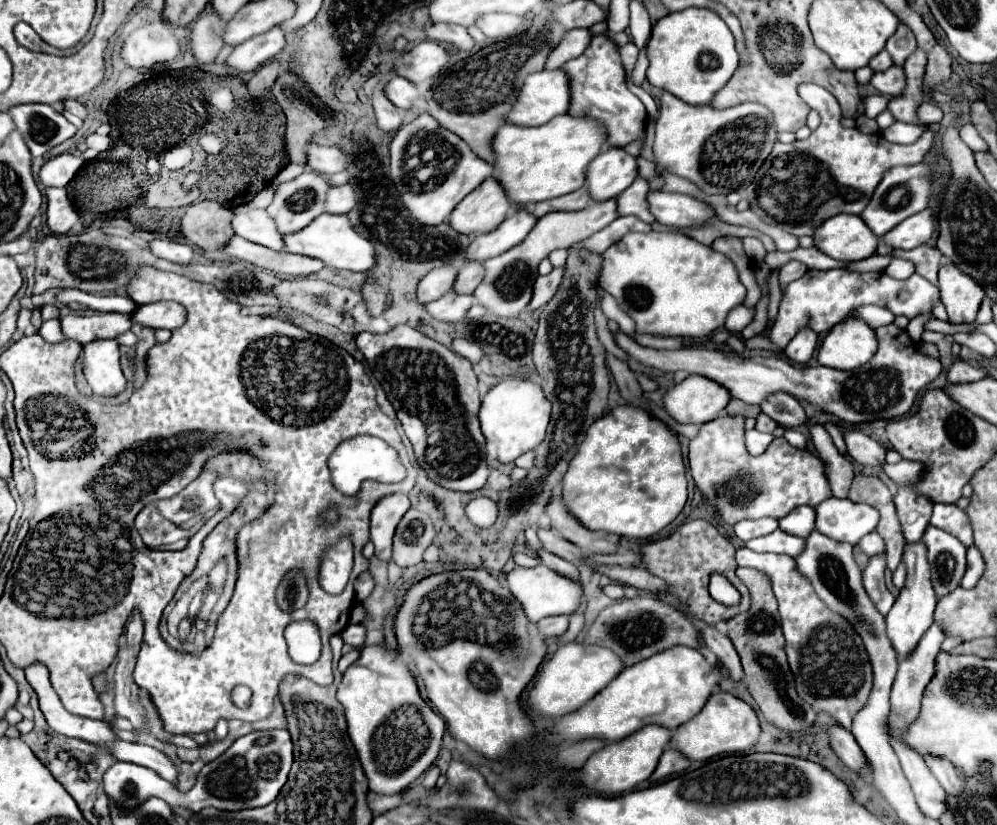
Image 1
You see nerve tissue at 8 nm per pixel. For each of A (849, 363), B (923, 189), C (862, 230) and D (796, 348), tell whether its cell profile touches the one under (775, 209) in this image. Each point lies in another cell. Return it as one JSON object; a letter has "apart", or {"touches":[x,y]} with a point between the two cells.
{"A":"apart","B":{"touches":[882,178]},"C":{"touches":[834,216]},"D":"apart"}

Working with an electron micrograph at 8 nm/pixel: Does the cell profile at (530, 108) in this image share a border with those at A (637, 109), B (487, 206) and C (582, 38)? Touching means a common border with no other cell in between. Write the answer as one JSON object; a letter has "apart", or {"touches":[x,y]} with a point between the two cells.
{"A":{"touches":[570,87]},"B":"apart","C":{"touches":[552,69]}}

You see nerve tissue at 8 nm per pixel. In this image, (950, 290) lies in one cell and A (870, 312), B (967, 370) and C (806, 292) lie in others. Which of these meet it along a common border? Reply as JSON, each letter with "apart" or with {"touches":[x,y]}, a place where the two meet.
{"A":"apart","B":"apart","C":{"touches":[938,290]}}

